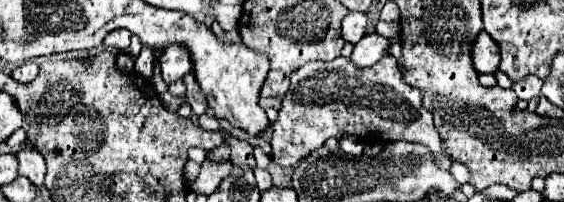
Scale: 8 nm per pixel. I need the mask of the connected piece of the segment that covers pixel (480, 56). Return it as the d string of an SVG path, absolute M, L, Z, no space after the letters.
M482 30L472 44L472 64L478 72L496 72L500 62L500 48Z

